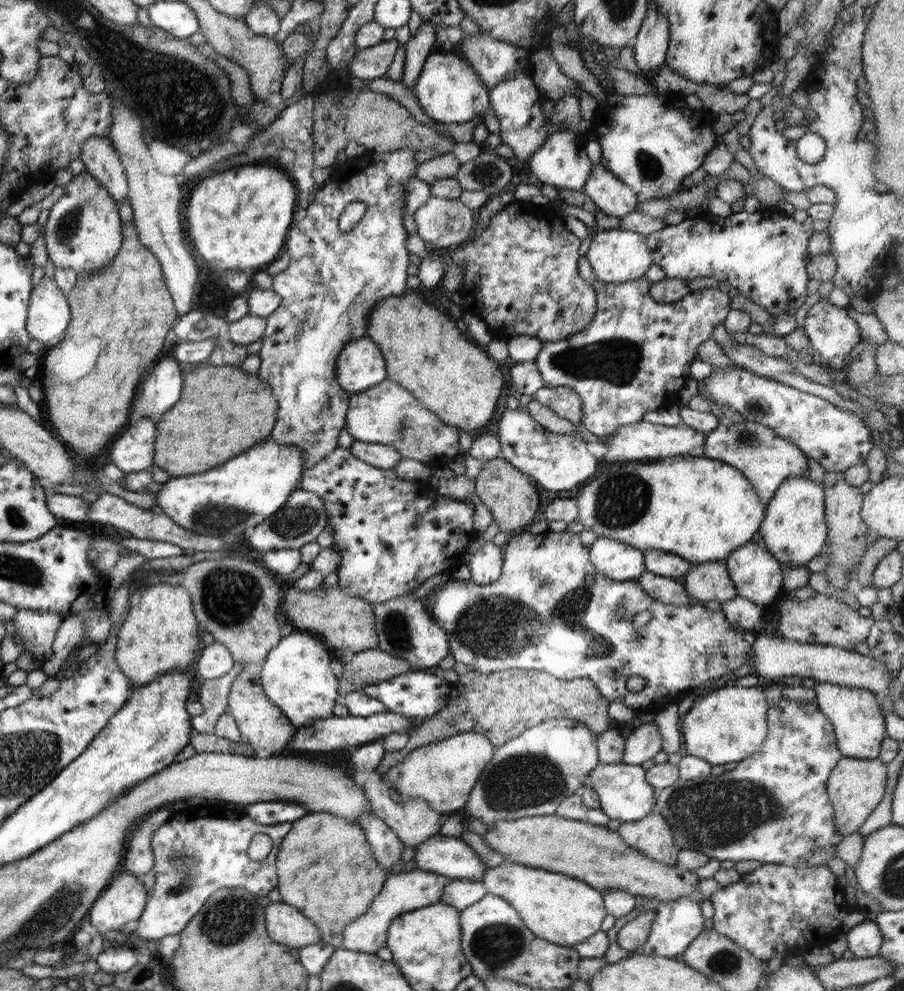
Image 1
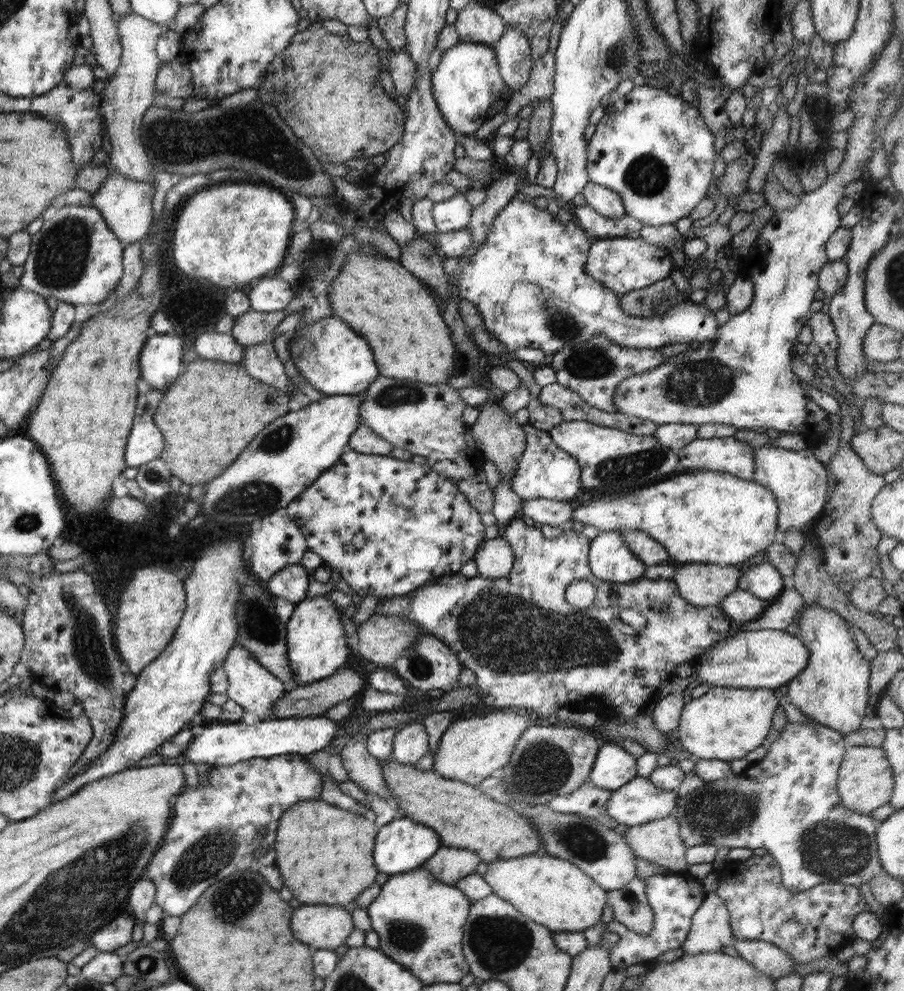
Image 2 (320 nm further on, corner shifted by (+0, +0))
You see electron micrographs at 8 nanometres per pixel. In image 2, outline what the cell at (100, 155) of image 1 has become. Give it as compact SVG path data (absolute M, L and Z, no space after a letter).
M110 172L98 191L92 194L93 205L105 217L106 224L109 225L118 240L127 245L134 244L147 236L148 229L155 220L152 217L154 216L152 213L152 198L155 189L154 182L136 182L121 174Z

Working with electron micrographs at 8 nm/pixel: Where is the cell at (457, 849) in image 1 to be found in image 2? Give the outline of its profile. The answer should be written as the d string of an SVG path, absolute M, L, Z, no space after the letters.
M397 815L376 833L373 859L375 867L384 874L397 875L422 867L442 846L439 836L430 827Z

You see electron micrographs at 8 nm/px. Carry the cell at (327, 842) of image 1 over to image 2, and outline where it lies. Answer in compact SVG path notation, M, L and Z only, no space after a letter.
M320 798L287 808L276 829L276 864L284 884L304 904L351 908L358 895L374 884L379 870L373 859L376 822Z

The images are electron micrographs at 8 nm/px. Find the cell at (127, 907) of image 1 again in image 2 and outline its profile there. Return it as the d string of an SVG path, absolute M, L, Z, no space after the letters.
M127 909L109 922L106 928L97 932L93 936L92 944L101 952L114 952L132 940L132 926L135 924L137 924L136 918Z

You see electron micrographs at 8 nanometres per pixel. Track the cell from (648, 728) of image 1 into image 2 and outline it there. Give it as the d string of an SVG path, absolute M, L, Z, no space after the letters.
M682 691L670 693L658 699L651 716L661 733L664 733L667 737L676 733L685 704L686 700L684 700Z

